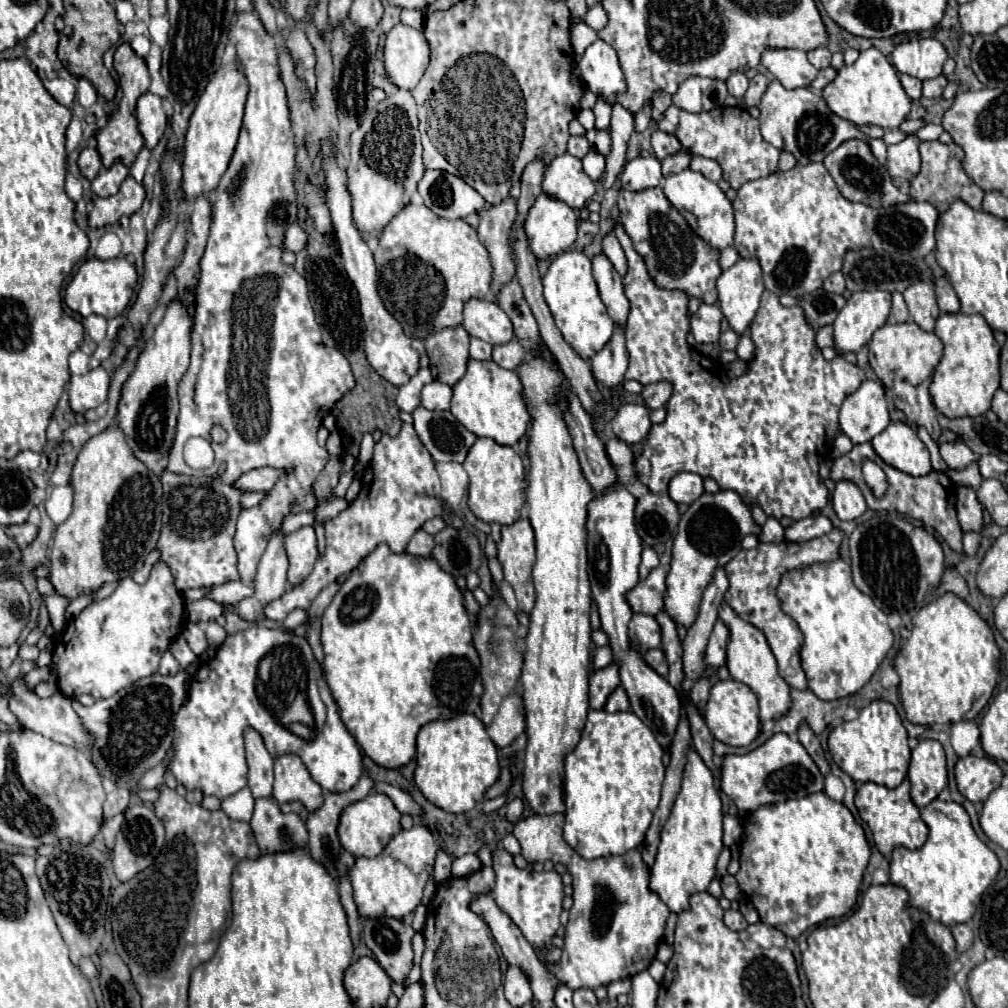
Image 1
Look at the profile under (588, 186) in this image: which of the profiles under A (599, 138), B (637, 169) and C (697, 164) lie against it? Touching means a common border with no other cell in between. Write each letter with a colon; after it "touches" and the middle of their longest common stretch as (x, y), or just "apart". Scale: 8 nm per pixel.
A: apart
B: apart
C: apart

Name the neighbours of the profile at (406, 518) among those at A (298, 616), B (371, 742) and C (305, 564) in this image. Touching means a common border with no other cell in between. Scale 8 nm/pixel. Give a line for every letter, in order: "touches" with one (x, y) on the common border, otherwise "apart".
A: touches (291, 611)
B: touches (374, 549)
C: touches (307, 575)

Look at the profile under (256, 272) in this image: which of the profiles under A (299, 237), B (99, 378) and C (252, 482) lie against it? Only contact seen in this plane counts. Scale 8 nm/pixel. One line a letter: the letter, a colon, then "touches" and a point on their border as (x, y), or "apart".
A: touches (284, 234)
B: apart
C: touches (268, 466)

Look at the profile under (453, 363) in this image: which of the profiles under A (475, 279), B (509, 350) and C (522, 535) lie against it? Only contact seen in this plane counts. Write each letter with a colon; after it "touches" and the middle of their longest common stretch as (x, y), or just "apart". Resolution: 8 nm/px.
A: touches (440, 329)
B: apart
C: apart

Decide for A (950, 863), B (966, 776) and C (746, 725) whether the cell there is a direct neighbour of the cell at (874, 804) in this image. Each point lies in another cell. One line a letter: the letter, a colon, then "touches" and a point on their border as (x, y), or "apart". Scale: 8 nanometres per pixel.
A: touches (917, 847)
B: apart
C: apart

